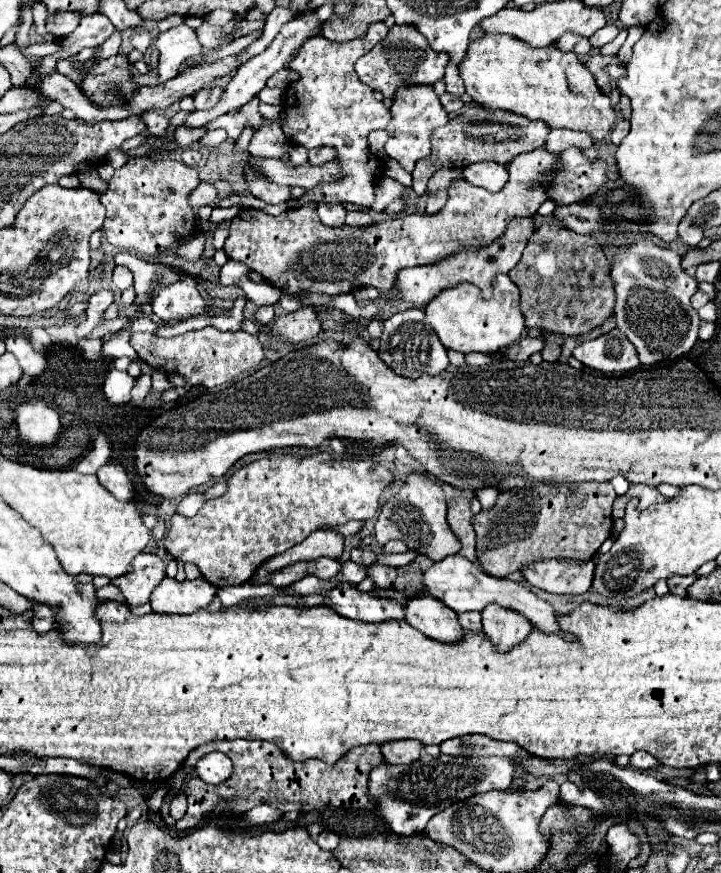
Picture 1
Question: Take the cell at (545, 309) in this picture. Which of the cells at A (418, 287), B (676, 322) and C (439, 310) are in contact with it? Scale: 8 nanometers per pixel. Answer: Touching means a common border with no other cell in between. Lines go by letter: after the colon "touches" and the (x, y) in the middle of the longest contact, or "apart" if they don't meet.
A: touches (522, 252)
B: touches (614, 291)
C: touches (519, 298)

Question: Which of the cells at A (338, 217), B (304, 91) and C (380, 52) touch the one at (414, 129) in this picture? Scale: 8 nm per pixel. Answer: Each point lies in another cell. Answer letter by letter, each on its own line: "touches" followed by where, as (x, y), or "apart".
A: apart
B: touches (390, 119)
C: touches (411, 85)

